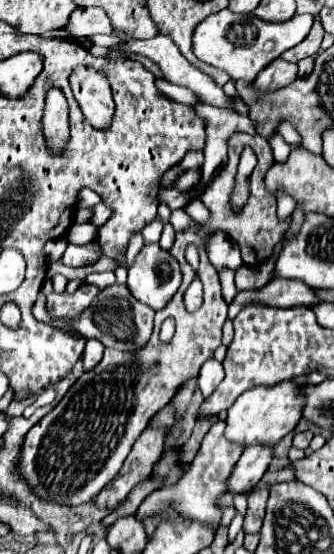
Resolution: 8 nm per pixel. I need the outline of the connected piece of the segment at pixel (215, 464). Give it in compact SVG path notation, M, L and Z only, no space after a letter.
M217 421L213 423L213 427L209 429L209 433L205 435L203 443L201 443L201 449L195 457L195 461L191 463L189 471L171 487L163 487L155 493L151 493L137 509L137 519L143 519L143 517L149 517L153 515L155 511L159 509L165 509L165 507L173 507L181 513L185 513L187 517L199 521L199 523L211 523L215 527L219 527L219 521L221 521L221 509L219 509L219 499L227 493L227 479L231 477L233 473L233 467L235 463L239 461L241 457L241 451L243 451L243 445L235 445L231 441L225 439L223 435L225 431L225 423L223 421Z

